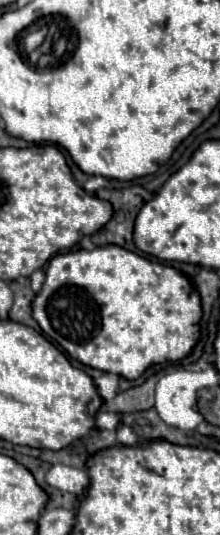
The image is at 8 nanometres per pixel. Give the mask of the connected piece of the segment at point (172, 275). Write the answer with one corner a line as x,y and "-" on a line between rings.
104,245
104,247
96,247
92,251
70,251
70,253
60,253
60,255
54,255
48,263
48,269
46,269
46,281
40,289
40,293
36,293
34,301
32,301
32,317
38,321
38,325
42,327
42,331
54,339
74,361
80,361
82,365
88,365
88,367
94,367
94,369
100,369
100,371
106,371
106,373
114,373
114,375
122,375
126,379
138,379
146,367
154,365
154,363
164,363
164,361
180,361
184,359
192,347
196,345
198,337
200,337
200,327
198,327
198,321
202,317
202,307
200,307
200,295
196,293
194,285
174,267
170,265
162,265
162,263
156,263
156,261
150,261
150,259
144,259
124,247
118,247
118,245

